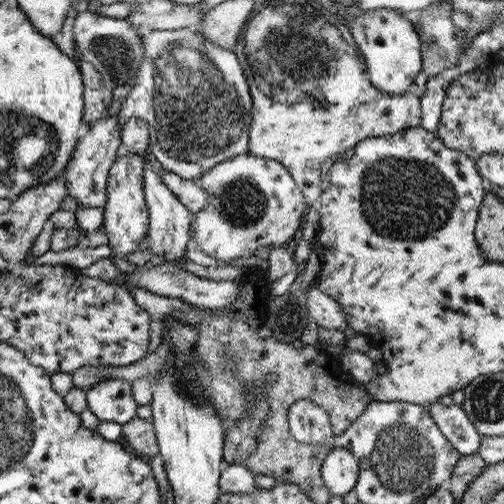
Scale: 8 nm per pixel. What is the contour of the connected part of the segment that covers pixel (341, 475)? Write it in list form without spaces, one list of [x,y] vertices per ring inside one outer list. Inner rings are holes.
[[[336,447],[324,460],[323,478],[333,495],[344,496],[354,490],[361,470],[359,459],[351,450]]]

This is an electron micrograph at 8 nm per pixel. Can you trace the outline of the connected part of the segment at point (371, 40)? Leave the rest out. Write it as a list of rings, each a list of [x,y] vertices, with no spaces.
[[[374,8],[368,10],[364,15],[355,17],[353,22],[347,24],[357,47],[365,60],[365,76],[372,85],[384,95],[386,92],[392,95],[403,95],[408,89],[414,87],[414,79],[422,68],[421,41],[414,25],[408,19],[402,17],[400,11],[390,8]]]

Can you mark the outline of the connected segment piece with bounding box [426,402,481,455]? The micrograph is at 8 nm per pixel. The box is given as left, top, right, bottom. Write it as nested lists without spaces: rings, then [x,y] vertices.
[[[439,402],[426,406],[430,409],[435,423],[443,431],[443,435],[465,455],[478,453],[481,443],[481,434],[476,430],[474,423],[468,418],[465,410],[455,403],[450,406]]]

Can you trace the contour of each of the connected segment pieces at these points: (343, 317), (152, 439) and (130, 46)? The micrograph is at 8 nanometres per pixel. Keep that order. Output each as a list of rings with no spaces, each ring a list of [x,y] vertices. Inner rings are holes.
[[[315,285],[307,296],[307,307],[318,327],[328,330],[344,331],[348,325],[347,314],[334,297],[328,296]]]
[[[137,417],[122,425],[122,438],[130,448],[151,458],[159,454],[152,419]]]
[[[84,11],[77,15],[73,38],[79,59],[91,62],[101,74],[104,84],[113,92],[116,102],[123,102],[136,86],[136,76],[144,55],[143,36],[128,19],[116,19]]]

